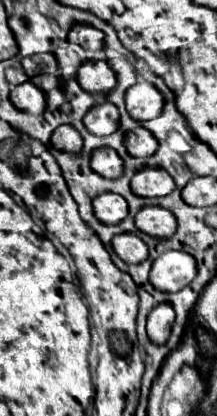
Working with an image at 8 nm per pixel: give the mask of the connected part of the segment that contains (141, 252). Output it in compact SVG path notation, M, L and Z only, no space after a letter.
M130 233L116 235L112 239L112 249L126 265L142 263L148 257L148 247L142 243L142 239L138 239L136 235L130 235Z

